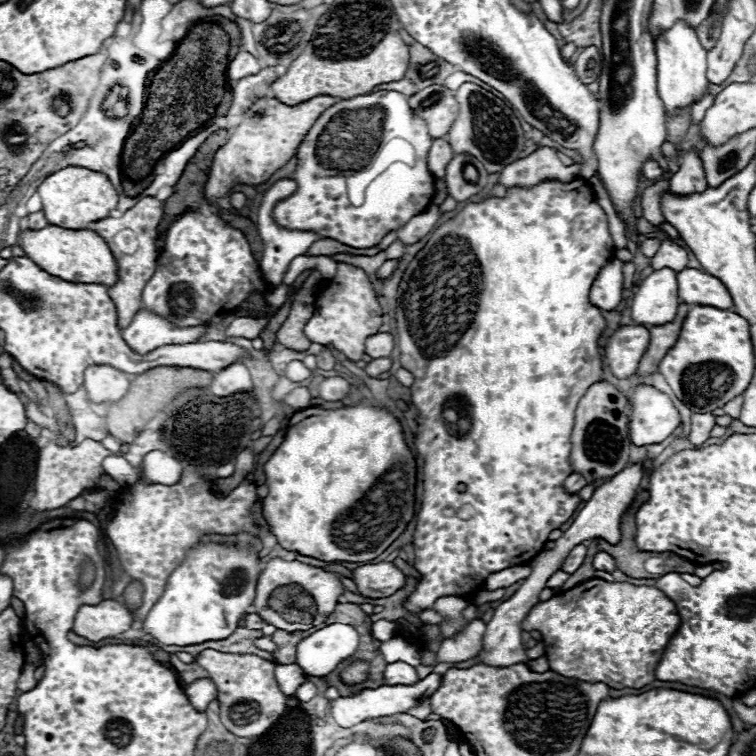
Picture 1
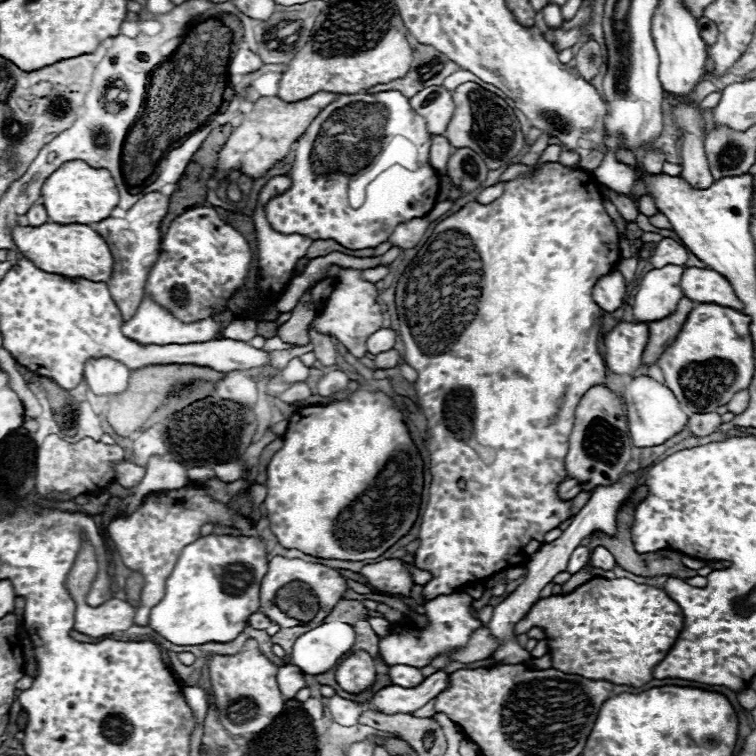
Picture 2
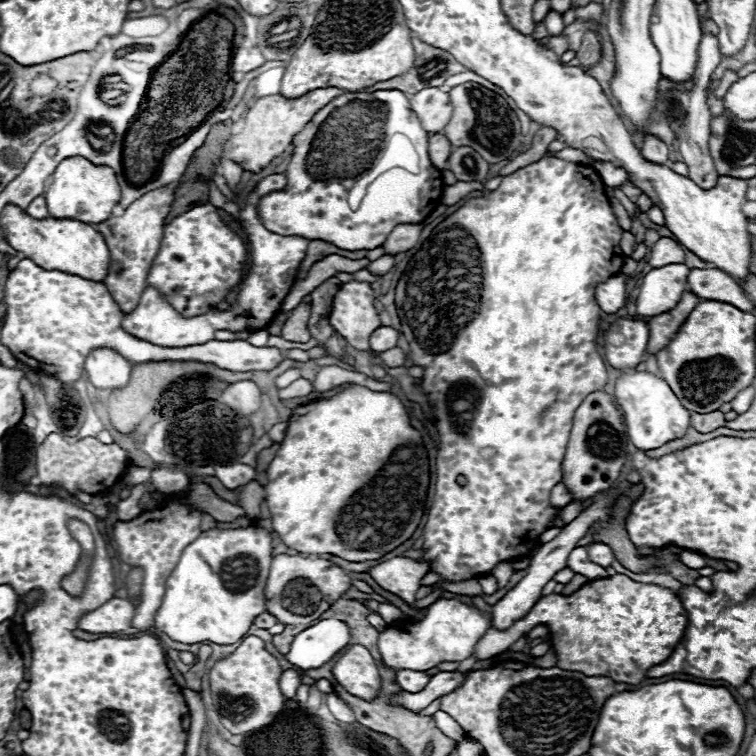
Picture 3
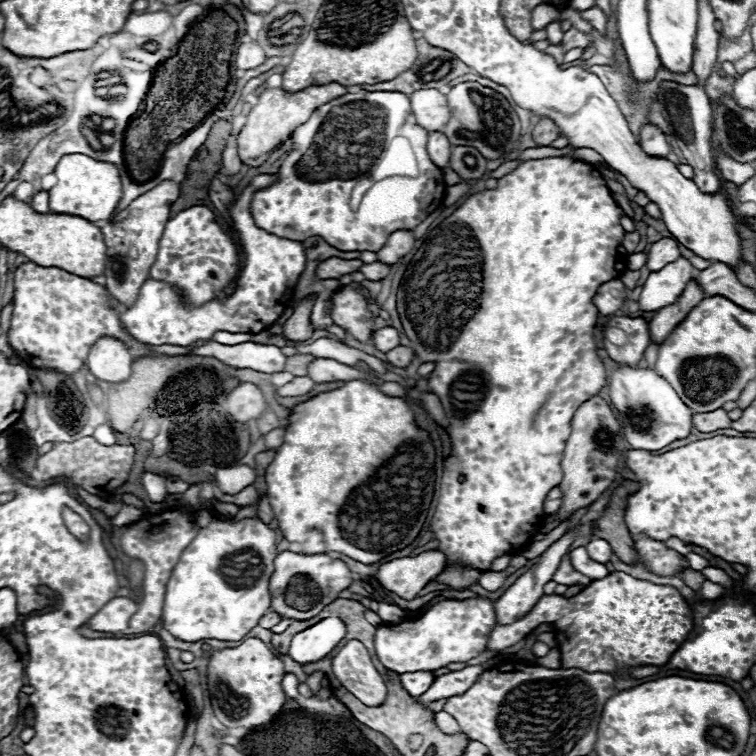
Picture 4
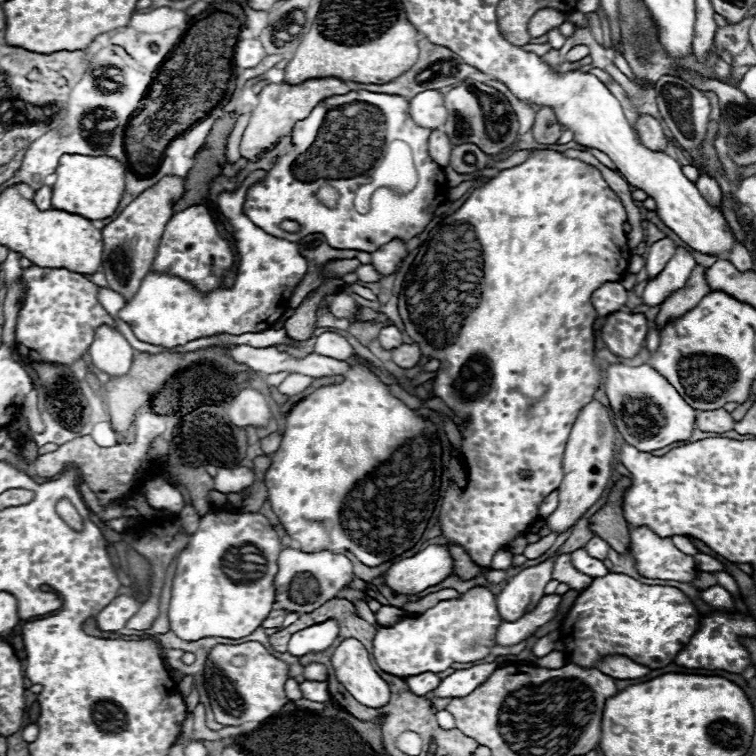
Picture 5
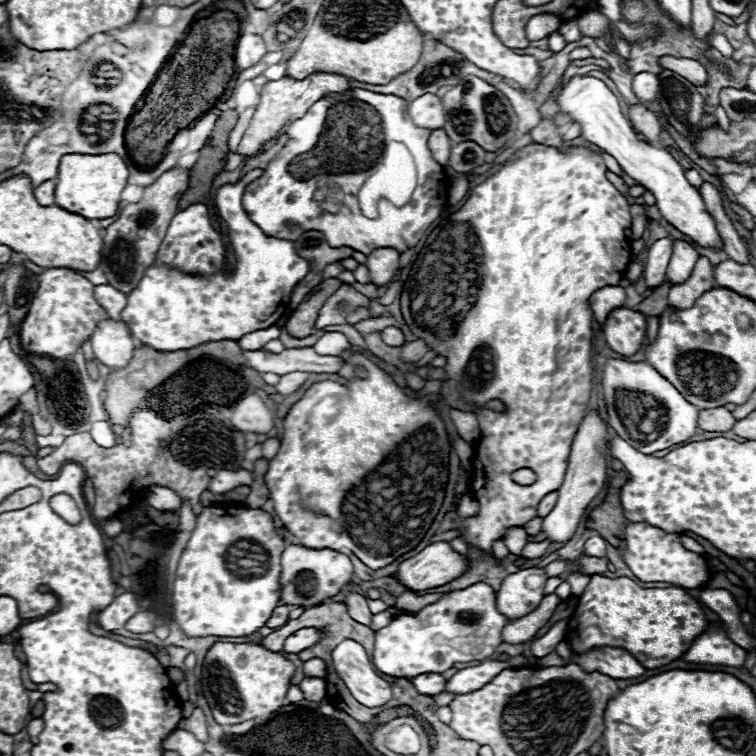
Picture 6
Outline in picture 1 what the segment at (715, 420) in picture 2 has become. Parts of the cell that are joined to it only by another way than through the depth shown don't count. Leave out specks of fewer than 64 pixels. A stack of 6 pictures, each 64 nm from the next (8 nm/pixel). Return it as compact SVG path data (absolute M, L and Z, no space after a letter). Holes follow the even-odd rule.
M692 414L692 430L690 430L688 440L696 448L708 440L710 430L714 428L714 420L716 420L716 416L712 416L712 414Z

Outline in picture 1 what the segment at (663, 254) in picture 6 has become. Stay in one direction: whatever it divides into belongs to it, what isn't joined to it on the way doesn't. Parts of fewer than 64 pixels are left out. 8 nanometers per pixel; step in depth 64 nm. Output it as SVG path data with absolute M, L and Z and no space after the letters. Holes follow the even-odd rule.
M664 240L658 248L658 252L650 258L650 266L654 270L662 270L662 268L674 268L674 272L684 270L688 264L688 252L686 248L678 246L672 240Z

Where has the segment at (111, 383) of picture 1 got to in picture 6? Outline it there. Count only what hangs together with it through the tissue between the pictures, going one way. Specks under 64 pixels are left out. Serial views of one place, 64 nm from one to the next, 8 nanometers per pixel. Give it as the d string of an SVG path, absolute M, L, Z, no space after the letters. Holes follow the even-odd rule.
M102 320L94 328L92 334L92 354L94 358L108 366L110 370L114 368L126 368L130 362L130 356L134 354L134 340L128 332L128 326L124 322L116 320Z

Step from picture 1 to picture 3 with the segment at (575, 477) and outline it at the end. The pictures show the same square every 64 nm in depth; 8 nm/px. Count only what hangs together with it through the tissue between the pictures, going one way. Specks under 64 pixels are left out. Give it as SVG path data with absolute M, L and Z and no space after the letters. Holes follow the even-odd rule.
M560 482L560 484L556 484L554 486L554 490L552 490L552 496L550 496L550 500L552 500L552 504L554 506L566 506L570 500L572 500L572 494L568 492L568 488Z

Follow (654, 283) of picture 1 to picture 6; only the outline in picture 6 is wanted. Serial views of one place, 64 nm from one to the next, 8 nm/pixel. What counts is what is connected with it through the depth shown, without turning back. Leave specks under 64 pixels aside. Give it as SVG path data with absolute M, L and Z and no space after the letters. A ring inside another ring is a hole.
M676 240L674 248L672 248L670 264L666 268L666 280L664 282L670 286L682 284L682 280L686 280L692 274L696 260L698 260L696 248L686 240Z

